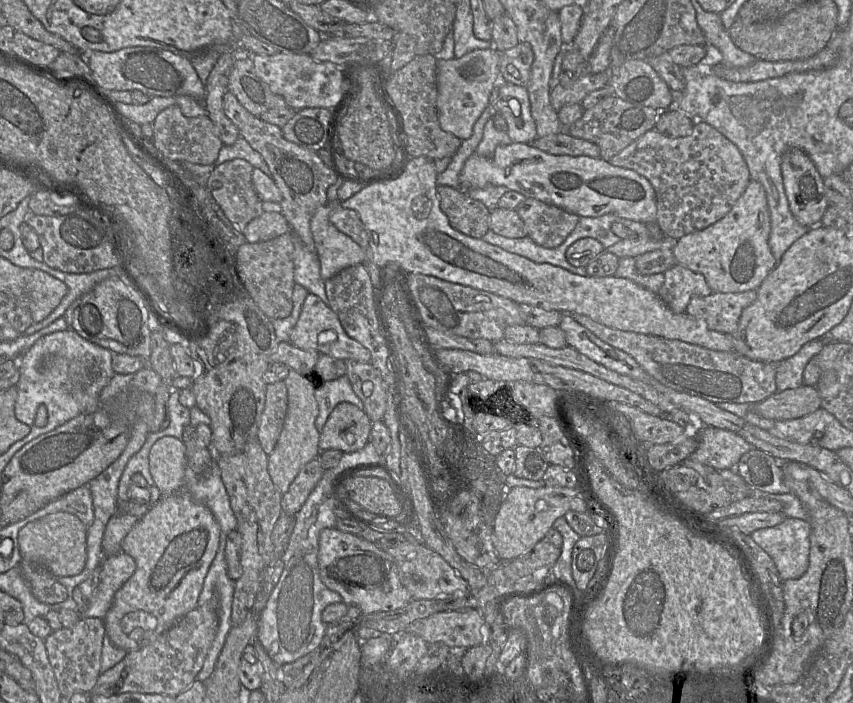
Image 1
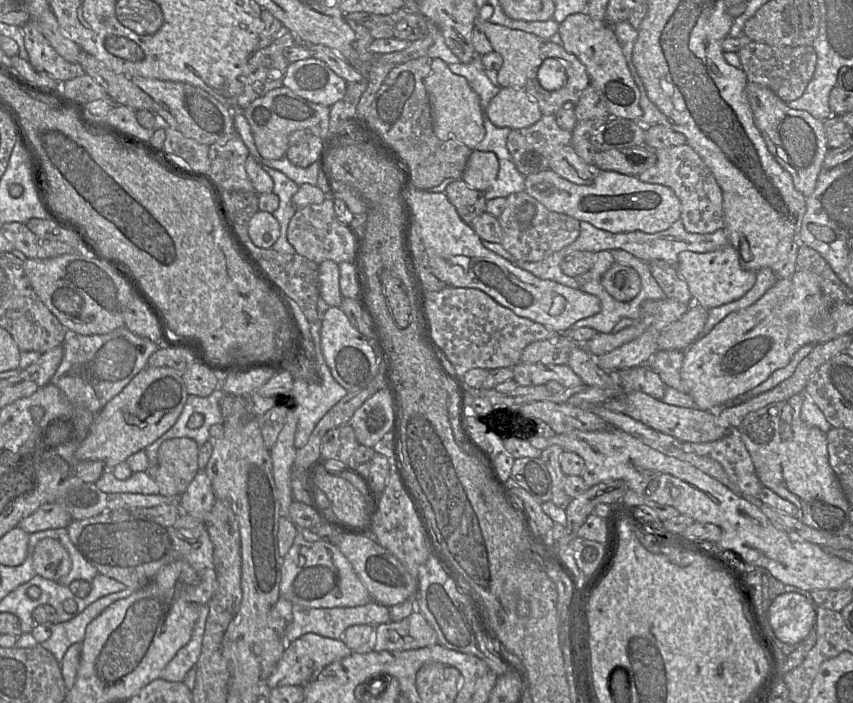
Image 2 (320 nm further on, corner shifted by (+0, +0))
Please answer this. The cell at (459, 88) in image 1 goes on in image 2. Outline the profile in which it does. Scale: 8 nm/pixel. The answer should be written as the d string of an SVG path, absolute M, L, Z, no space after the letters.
M434 58L431 71L424 80L432 109L432 122L435 135L441 141L457 140L474 150L485 136L482 111L478 95L469 86L467 80L450 71L448 64L440 58Z

